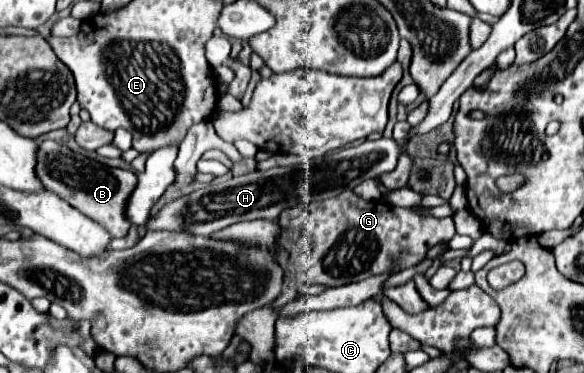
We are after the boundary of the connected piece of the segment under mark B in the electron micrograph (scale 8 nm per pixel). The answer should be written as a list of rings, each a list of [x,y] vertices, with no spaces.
[[[43,141],[37,147],[37,177],[41,179],[45,189],[57,193],[61,199],[65,199],[71,207],[79,209],[89,219],[105,225],[105,229],[113,237],[127,235],[131,223],[125,219],[125,203],[137,183],[133,171],[101,165],[93,159],[87,159],[85,155],[73,153],[69,147],[59,145],[57,141]]]

